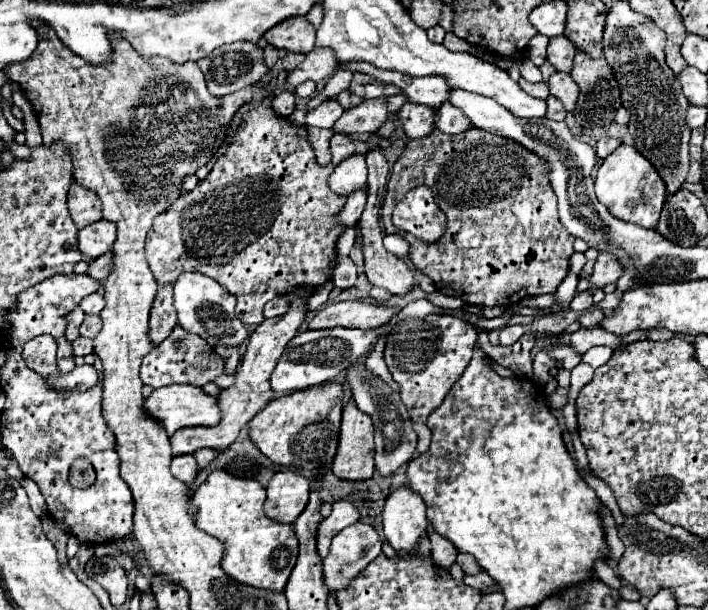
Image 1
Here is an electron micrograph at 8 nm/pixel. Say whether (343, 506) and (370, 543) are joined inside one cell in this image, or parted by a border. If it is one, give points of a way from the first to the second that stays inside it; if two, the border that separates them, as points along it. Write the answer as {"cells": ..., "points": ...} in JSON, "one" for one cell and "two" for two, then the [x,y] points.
{"cells":"two","points":[[322,560],[326,559],[329,554],[333,537],[339,531],[345,529],[345,527],[360,521]]}

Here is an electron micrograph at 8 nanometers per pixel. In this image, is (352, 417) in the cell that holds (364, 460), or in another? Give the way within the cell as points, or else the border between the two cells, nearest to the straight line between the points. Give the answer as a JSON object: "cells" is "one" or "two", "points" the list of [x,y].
{"cells":"one","points":[[353,440]]}

